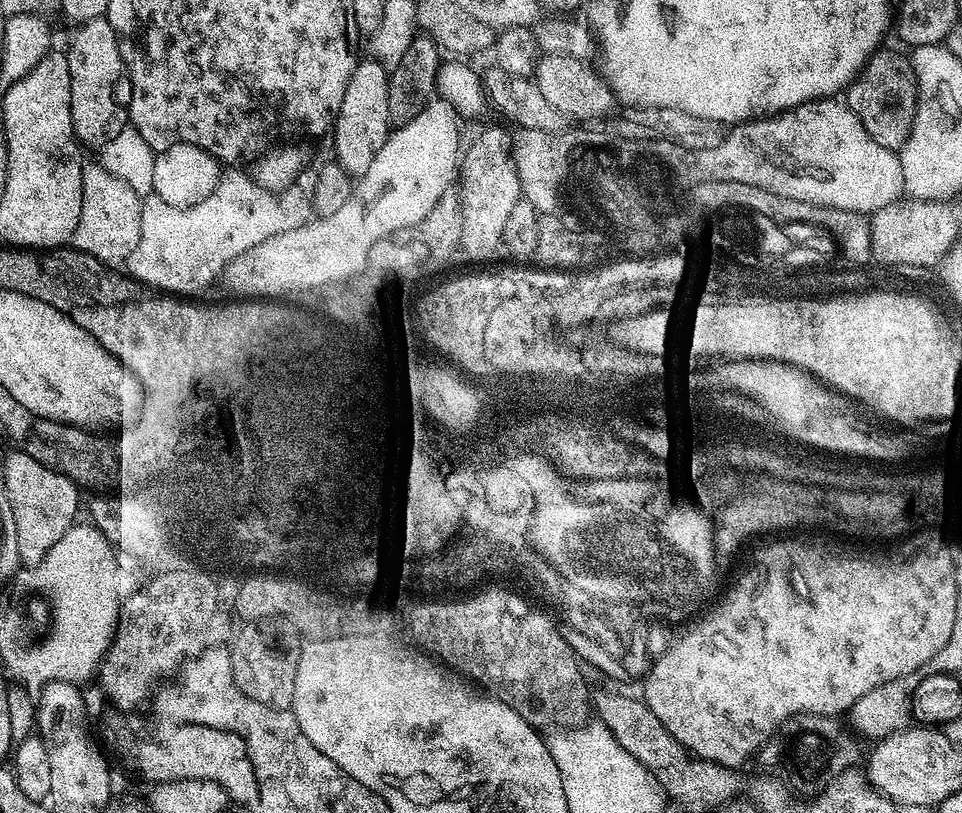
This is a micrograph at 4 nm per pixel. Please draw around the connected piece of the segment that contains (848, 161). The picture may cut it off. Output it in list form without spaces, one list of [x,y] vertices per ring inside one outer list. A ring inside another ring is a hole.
[[[836,98],[811,100],[808,104],[799,104],[796,108],[790,108],[784,122],[778,122],[777,124],[752,124],[752,130],[737,132],[737,137],[733,141],[729,141],[727,146],[720,145],[715,146],[713,149],[704,150],[702,152],[702,160],[710,170],[715,170],[719,176],[730,182],[746,182],[750,186],[762,186],[767,192],[773,192],[779,196],[805,200],[811,204],[820,204],[824,208],[846,210],[849,214],[856,214],[856,212],[871,214],[877,212],[882,206],[890,206],[895,200],[899,200],[905,195],[899,155],[893,149],[886,146],[878,146],[878,142],[874,142],[874,138],[870,138],[870,134],[866,134],[866,126],[862,126],[860,119],[848,109],[847,103],[840,101],[839,104],[838,101],[839,99]]]

